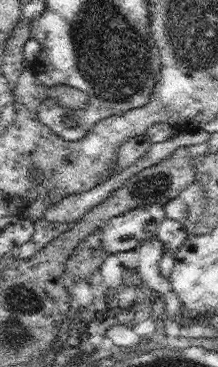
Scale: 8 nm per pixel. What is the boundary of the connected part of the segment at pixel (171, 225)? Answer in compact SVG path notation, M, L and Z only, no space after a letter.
M171 213L157 227L156 236L164 244L164 255L159 261L160 273L169 277L175 264L175 254L188 236L187 227Z

